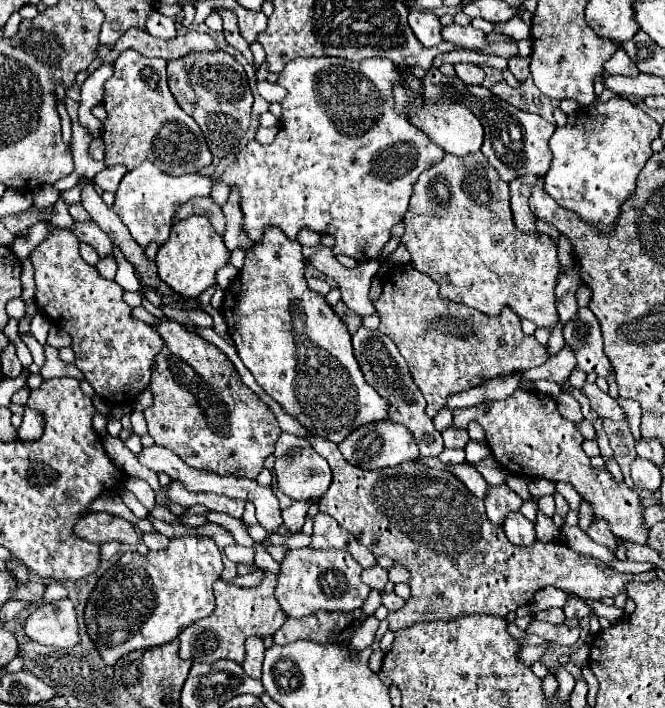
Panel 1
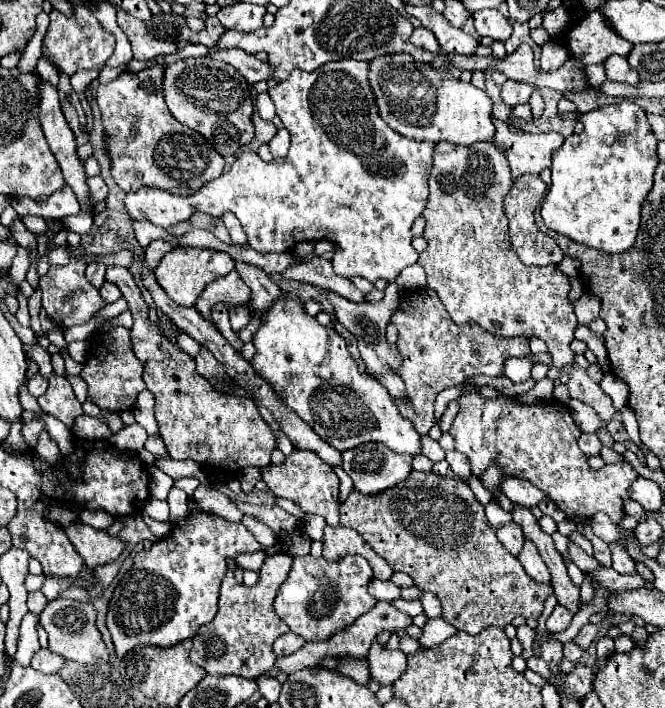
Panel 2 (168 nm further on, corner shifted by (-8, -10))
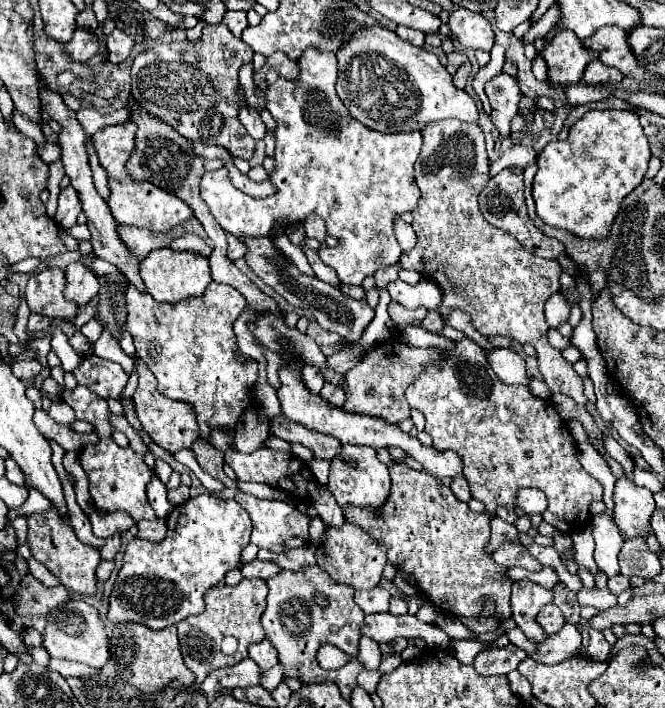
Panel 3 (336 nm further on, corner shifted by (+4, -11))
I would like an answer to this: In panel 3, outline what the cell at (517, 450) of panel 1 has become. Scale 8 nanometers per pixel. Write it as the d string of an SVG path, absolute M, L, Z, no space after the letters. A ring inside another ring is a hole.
M462 339L454 349L444 351L448 359L442 369L438 365L428 367L412 387L408 387L406 399L412 409L418 409L426 417L426 433L434 441L438 451L454 451L464 467L464 477L470 485L474 499L482 501L486 513L496 515L500 507L516 509L516 495L522 487L536 487L546 493L548 509L544 521L554 525L562 533L576 533L584 519L590 517L590 505L602 499L602 485L590 473L586 473L576 459L576 443L550 401L538 399L528 389L516 389L516 385L504 385L490 369L482 349L472 339Z

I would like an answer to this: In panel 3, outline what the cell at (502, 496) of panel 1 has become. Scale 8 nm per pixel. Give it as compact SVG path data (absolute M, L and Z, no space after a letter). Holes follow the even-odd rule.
M512 541L500 545L494 551L492 557L494 557L494 561L498 565L504 565L504 567L516 567L516 565L520 565L520 567L524 567L528 571L540 571L542 569L542 565L528 553L528 549L524 545L512 543Z

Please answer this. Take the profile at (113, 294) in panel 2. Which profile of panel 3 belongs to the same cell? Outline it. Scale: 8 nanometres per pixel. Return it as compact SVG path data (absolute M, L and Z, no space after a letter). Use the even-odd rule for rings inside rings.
M96 295L92 301L88 301L84 307L80 307L80 315L76 315L76 319L72 321L78 329L96 315L96 311L98 311L98 301L100 301L100 299L98 299L98 295Z

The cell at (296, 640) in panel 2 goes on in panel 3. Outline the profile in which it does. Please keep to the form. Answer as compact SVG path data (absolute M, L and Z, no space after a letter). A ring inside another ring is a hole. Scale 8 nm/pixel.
M268 639L248 647L248 653L260 665L262 671L268 671L268 669L272 669L278 663L278 651L274 649L274 645Z

